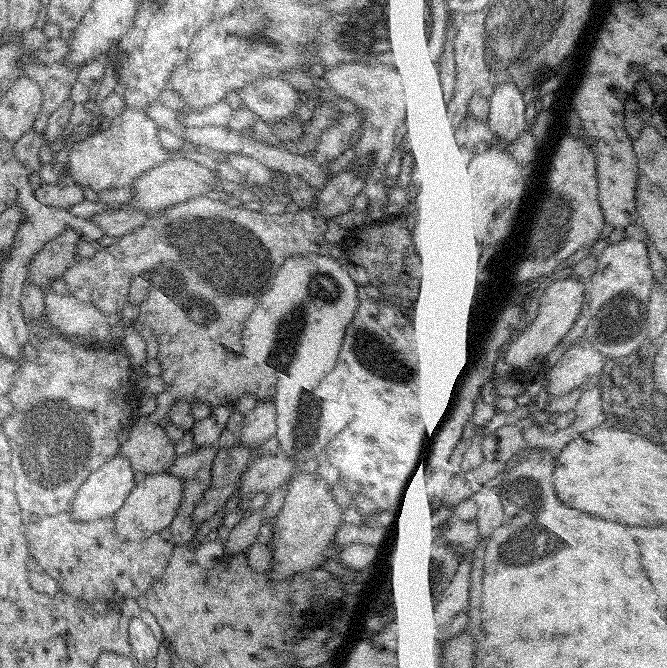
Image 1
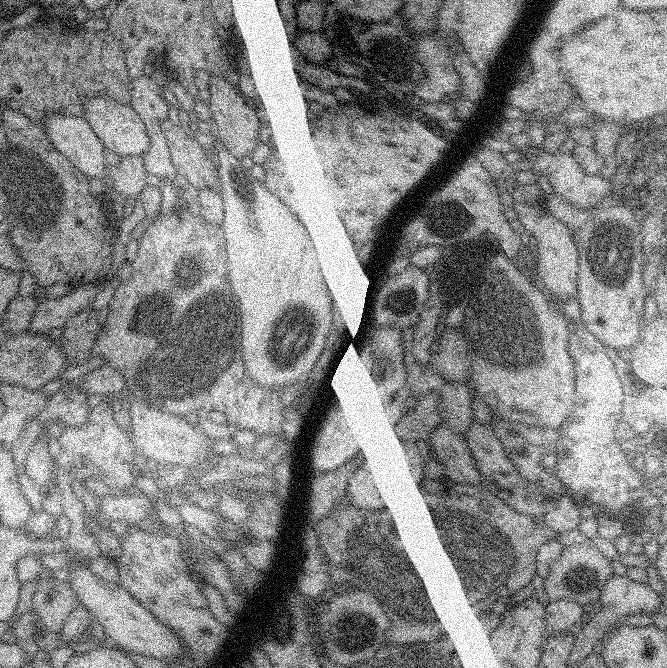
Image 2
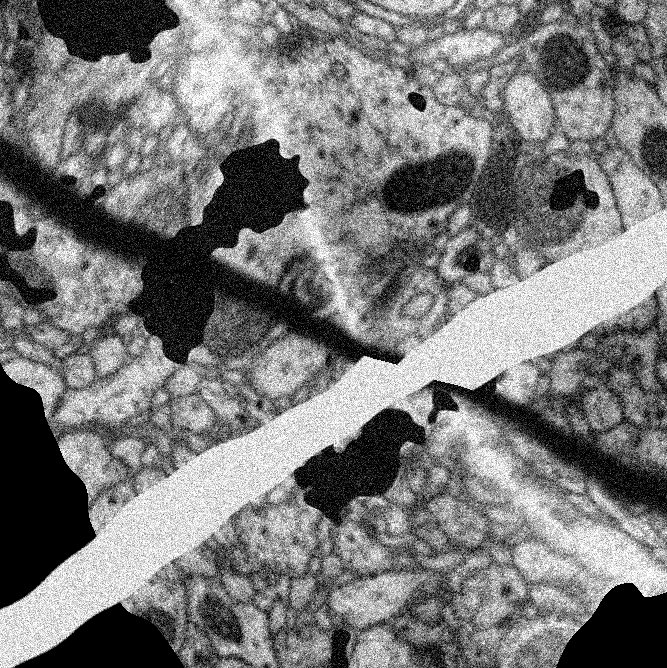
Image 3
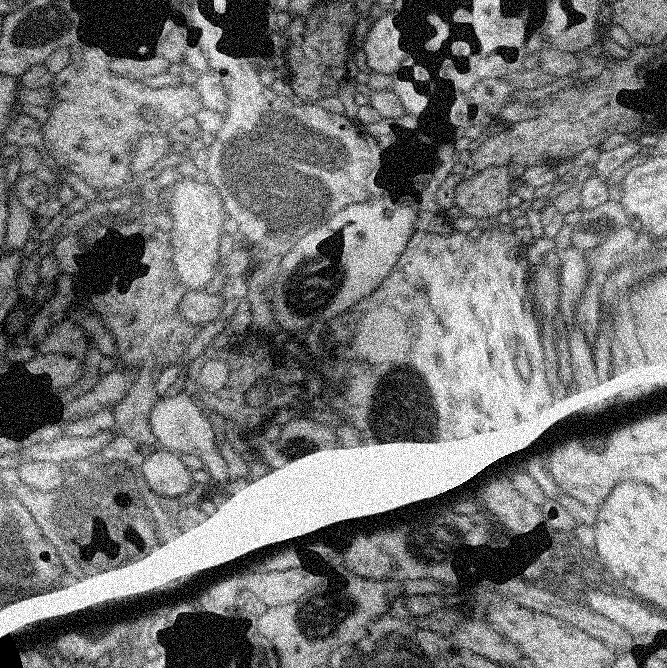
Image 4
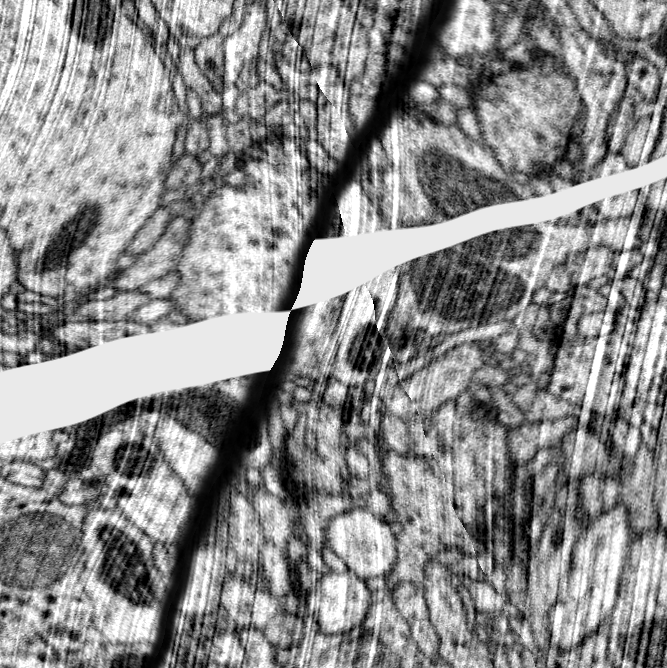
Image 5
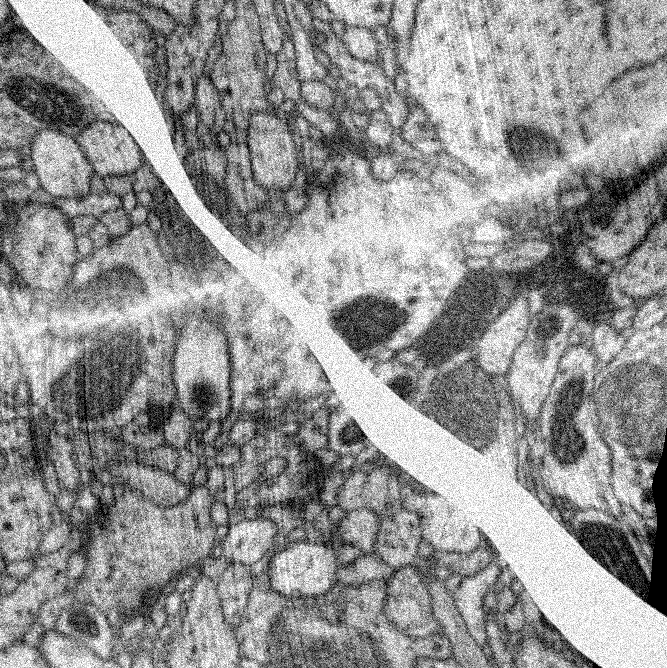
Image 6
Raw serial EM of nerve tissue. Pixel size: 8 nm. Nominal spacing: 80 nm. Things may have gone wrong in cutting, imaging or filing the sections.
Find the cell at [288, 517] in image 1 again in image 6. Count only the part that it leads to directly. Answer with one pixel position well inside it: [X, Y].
[274, 158]

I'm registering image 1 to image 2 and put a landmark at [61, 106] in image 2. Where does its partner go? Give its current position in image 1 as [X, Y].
[104, 522]

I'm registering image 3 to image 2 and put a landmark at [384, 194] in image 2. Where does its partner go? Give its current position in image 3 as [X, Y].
[323, 167]

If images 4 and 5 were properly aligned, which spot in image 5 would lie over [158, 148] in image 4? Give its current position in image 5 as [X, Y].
[563, 338]

